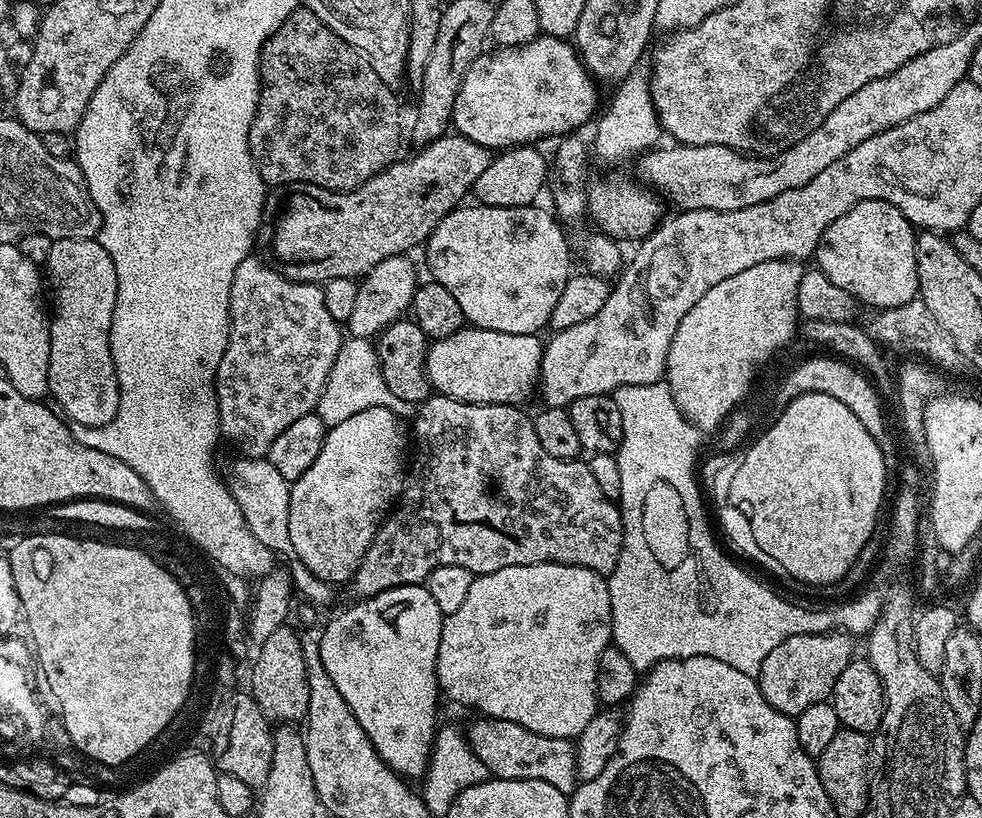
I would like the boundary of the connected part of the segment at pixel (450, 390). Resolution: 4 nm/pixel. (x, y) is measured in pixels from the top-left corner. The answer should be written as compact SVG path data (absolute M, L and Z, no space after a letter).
M475 326L459 328L450 338L431 341L428 345L426 370L428 381L441 396L449 396L467 404L515 404L523 405L528 395L533 395L540 378L540 363L544 357L542 340L533 334L502 334L498 330L486 330Z

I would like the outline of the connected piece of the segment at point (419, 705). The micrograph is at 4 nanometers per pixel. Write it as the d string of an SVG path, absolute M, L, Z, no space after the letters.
M407 584L391 588L385 592L380 592L377 596L369 596L361 599L360 604L353 608L348 608L345 612L340 612L324 628L324 633L319 633L318 639L321 648L322 665L326 668L326 673L338 688L338 694L346 700L346 704L353 711L354 718L358 720L362 730L369 736L374 750L391 768L405 778L423 777L425 770L428 769L428 759L432 753L432 743L436 737L438 721L436 721L436 696L438 697L438 685L436 682L436 659L438 658L438 642L442 638L442 626L444 625L444 615L438 610L438 602L430 598L427 587L424 584Z

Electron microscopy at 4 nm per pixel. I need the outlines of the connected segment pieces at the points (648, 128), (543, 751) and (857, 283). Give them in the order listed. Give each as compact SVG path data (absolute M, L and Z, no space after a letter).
M637 66L635 70L619 81L616 97L609 104L608 109L599 113L595 121L596 133L590 140L590 148L600 160L618 160L626 156L643 154L661 143L662 129L660 117L656 114L656 107L652 101L652 86L650 72L647 67Z
M476 718L466 728L466 735L489 777L498 780L550 782L554 790L562 790L566 794L575 792L578 787L576 746L572 740L534 734L534 730L526 730L526 726L518 726L518 722L491 718Z
M863 200L826 226L814 253L814 264L861 305L869 304L872 310L900 307L917 299L920 291L914 258L917 235L914 225L890 202Z

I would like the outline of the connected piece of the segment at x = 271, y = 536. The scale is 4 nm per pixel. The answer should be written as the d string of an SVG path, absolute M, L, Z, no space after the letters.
M263 457L236 458L236 461L229 466L228 473L223 473L222 479L234 502L238 502L254 538L279 555L281 553L286 558L293 557L293 544L289 540L291 483Z

